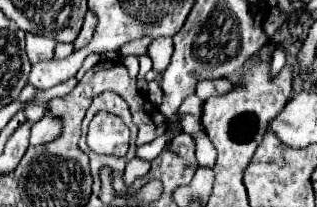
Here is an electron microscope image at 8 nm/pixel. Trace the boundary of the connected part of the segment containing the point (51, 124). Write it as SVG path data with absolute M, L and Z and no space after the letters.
M45 105L45 115L41 121L33 124L30 132L30 145L43 145L49 143L61 131L61 121L49 113L49 105Z

